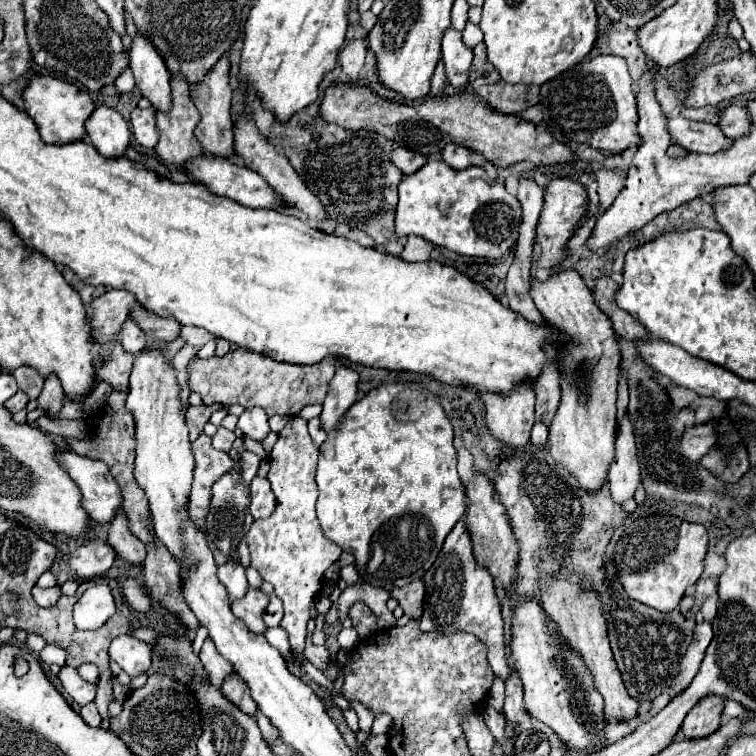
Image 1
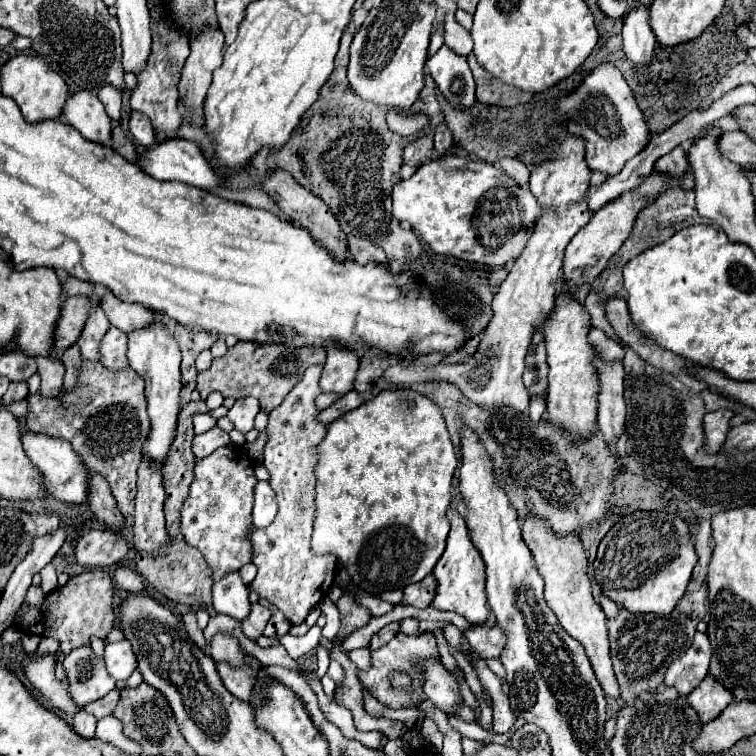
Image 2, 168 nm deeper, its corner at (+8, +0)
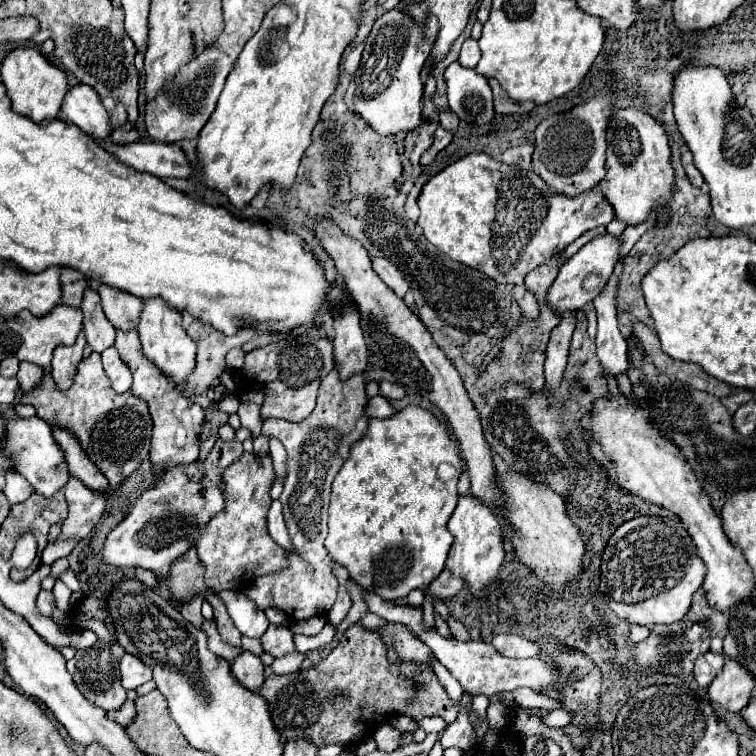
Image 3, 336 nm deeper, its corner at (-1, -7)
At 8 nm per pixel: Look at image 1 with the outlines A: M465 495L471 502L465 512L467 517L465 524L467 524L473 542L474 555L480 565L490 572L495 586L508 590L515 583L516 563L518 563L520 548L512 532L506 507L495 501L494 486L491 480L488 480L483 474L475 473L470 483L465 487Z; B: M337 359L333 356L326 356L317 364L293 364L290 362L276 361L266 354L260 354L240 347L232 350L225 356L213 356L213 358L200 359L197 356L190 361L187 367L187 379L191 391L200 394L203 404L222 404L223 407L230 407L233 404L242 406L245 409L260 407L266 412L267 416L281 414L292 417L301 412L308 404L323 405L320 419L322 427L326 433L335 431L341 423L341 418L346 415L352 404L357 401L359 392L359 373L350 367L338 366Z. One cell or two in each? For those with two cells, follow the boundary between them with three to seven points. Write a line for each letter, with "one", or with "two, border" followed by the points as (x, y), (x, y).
A: one
B: two, border (338, 366), (327, 383), (323, 404)

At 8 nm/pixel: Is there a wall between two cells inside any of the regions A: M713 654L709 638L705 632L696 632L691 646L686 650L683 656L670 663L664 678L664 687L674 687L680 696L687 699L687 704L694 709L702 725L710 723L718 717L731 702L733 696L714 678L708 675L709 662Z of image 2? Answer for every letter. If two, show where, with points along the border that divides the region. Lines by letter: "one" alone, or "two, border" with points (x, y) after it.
A: two, border (707, 674), (697, 686), (685, 697)

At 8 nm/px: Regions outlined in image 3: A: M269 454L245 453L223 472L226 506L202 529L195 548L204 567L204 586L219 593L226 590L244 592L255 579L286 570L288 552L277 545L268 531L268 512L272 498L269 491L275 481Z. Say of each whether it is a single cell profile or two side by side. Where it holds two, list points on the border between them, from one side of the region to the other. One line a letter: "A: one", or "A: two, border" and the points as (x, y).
A: one

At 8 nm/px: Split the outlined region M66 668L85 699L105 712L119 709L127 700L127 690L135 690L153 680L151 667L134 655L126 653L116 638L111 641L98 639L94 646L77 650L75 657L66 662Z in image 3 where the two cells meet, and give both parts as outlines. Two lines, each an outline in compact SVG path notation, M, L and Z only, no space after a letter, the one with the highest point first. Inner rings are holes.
M112 638L111 641L98 639L94 646L77 650L75 657L66 662L67 671L71 674L77 689L87 701L101 707L105 712L119 709L127 700L127 690L123 688L119 669L125 654L124 647L116 641L116 638Z
M129 653L122 657L119 669L120 679L126 690L135 690L144 683L153 680L151 667Z

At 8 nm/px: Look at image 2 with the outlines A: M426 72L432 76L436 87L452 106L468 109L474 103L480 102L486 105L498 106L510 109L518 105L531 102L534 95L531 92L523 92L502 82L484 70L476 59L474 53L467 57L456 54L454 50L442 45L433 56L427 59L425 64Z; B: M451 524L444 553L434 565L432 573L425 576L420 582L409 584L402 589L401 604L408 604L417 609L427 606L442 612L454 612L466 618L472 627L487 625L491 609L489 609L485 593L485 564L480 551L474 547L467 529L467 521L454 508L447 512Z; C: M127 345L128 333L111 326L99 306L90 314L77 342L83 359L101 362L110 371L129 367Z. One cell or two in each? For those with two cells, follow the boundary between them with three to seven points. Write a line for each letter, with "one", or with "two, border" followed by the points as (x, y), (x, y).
A: two, border (467, 57), (466, 60), (474, 81), (474, 94), (477, 101)
B: two, border (430, 574), (433, 576), (435, 584), (433, 598), (429, 605)
C: two, border (110, 325), (99, 343), (99, 358), (101, 361)

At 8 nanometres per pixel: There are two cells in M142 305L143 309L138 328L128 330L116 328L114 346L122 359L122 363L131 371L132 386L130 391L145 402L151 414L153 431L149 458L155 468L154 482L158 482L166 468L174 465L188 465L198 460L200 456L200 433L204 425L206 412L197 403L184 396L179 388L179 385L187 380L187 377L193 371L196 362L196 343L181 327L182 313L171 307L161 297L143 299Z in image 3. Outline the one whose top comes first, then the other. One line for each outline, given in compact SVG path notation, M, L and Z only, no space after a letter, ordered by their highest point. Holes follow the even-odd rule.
M161 297L143 299L142 305L138 333L143 353L149 361L152 361L163 373L167 374L172 382L181 385L193 371L196 362L196 343L181 327L182 313L171 307Z
M116 328L114 346L122 363L131 371L131 392L148 406L153 421L151 435L150 460L155 468L154 482L158 482L166 468L174 465L188 465L200 456L200 433L204 425L206 412L184 396L179 385L172 382L168 375L145 357L138 328L121 330Z

